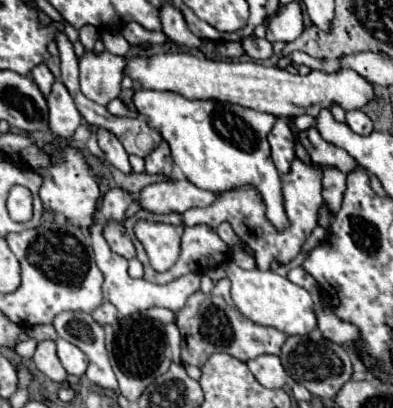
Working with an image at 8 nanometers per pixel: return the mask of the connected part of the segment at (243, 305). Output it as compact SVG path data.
M227 261L222 267L232 281L232 299L244 317L252 319L258 325L276 327L286 335L308 335L312 329L316 329L314 299L304 287L288 281L274 271L246 271L232 261Z

